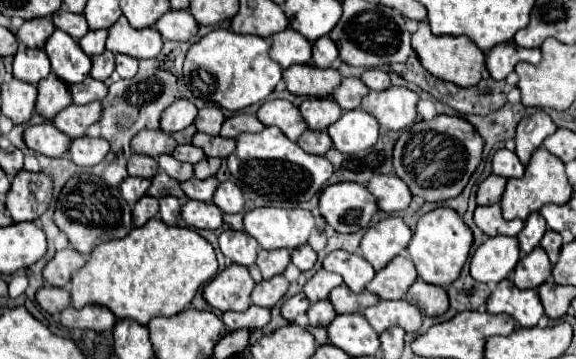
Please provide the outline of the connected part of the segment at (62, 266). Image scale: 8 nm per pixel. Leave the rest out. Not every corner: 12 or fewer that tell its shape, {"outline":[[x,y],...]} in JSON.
{"outline":[[63,249],[43,267],[53,287],[67,287],[73,271],[85,257]]}

